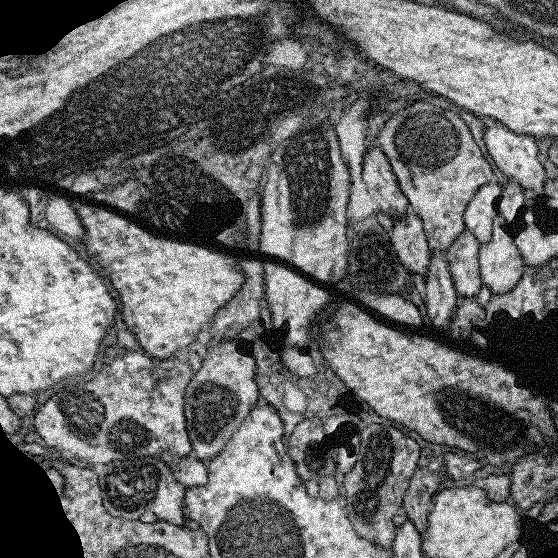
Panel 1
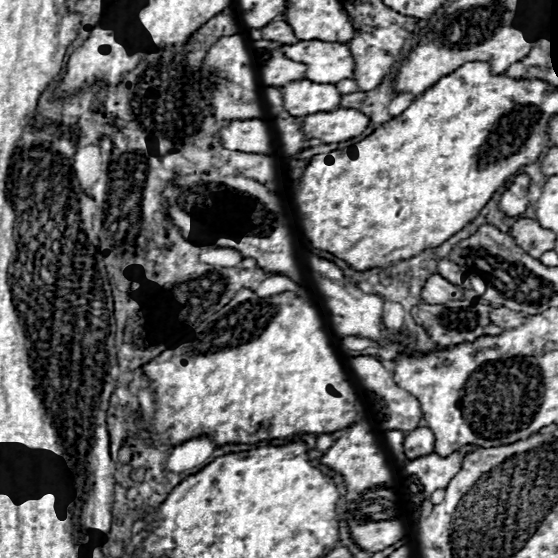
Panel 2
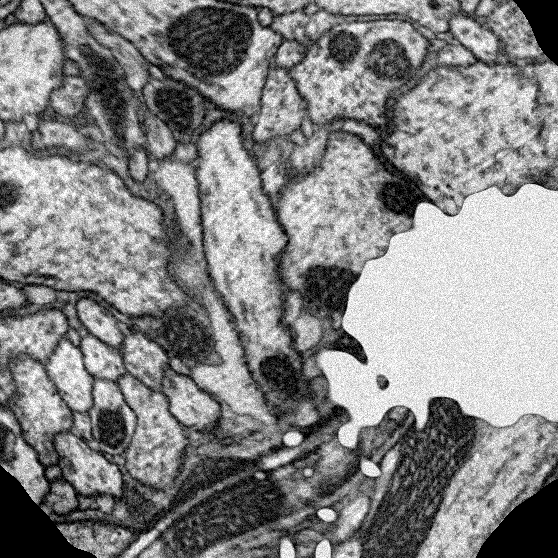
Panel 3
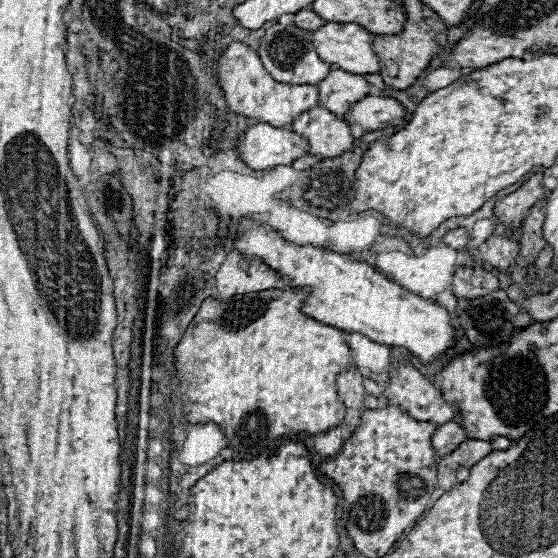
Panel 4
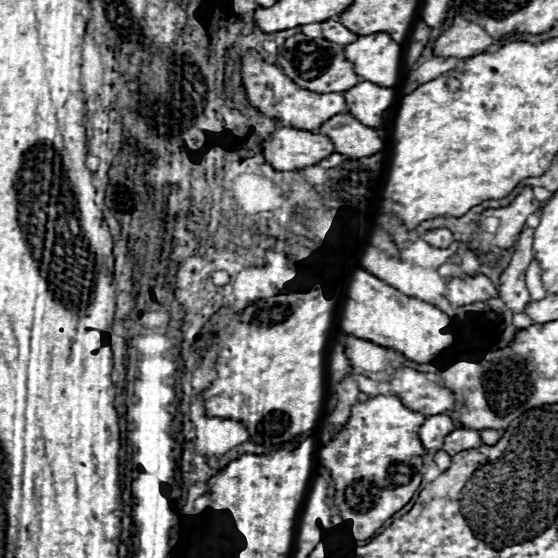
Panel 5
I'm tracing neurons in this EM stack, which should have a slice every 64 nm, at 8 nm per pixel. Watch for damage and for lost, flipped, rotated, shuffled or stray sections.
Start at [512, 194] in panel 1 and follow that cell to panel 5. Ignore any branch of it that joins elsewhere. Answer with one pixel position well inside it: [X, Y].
[332, 31]

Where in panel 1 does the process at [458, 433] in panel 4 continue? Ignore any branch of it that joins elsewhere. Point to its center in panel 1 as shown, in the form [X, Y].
[191, 472]

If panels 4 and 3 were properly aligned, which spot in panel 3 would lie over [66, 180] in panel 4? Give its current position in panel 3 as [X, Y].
[374, 511]

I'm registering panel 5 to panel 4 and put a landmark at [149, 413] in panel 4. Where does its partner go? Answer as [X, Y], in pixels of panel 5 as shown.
[153, 410]

